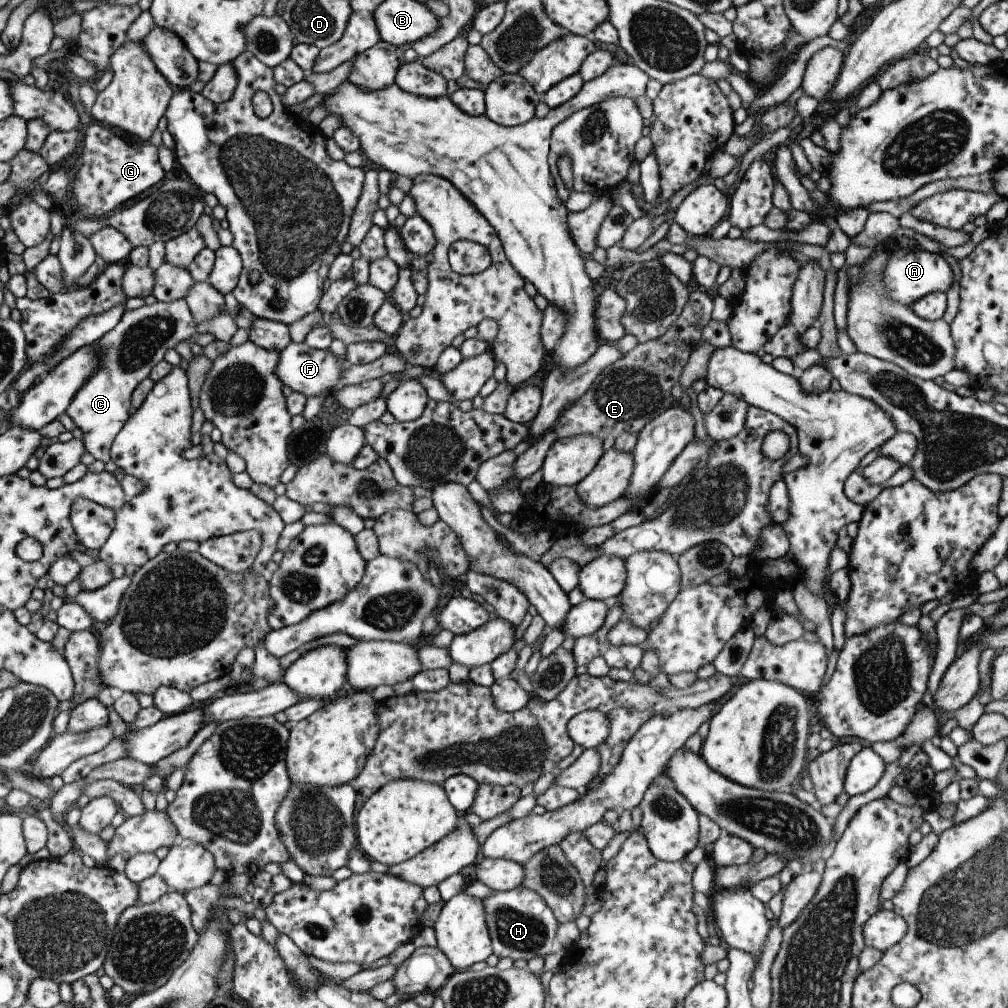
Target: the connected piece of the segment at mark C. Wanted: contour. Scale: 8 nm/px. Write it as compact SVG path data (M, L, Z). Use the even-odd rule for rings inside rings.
M184 299L170 303L157 301L134 310L124 310L117 324L95 342L100 366L73 395L65 412L81 430L85 450L95 461L105 463L110 459L111 443L131 416L131 393L148 377L153 366L163 359L165 350L173 348L181 340L201 347L215 340L210 332L197 334L195 325Z

